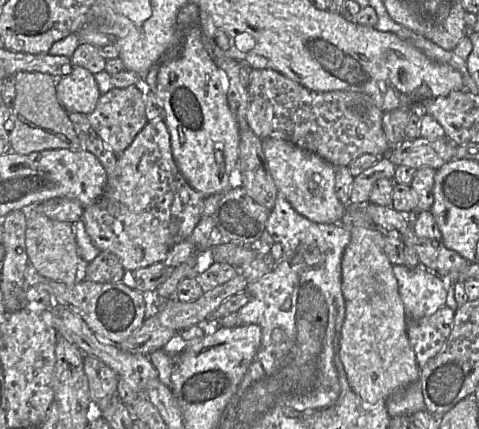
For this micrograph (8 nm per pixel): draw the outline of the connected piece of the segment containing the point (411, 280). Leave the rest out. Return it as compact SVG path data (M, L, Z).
M422 265L415 269L393 266L407 320L419 320L446 304L447 282Z

